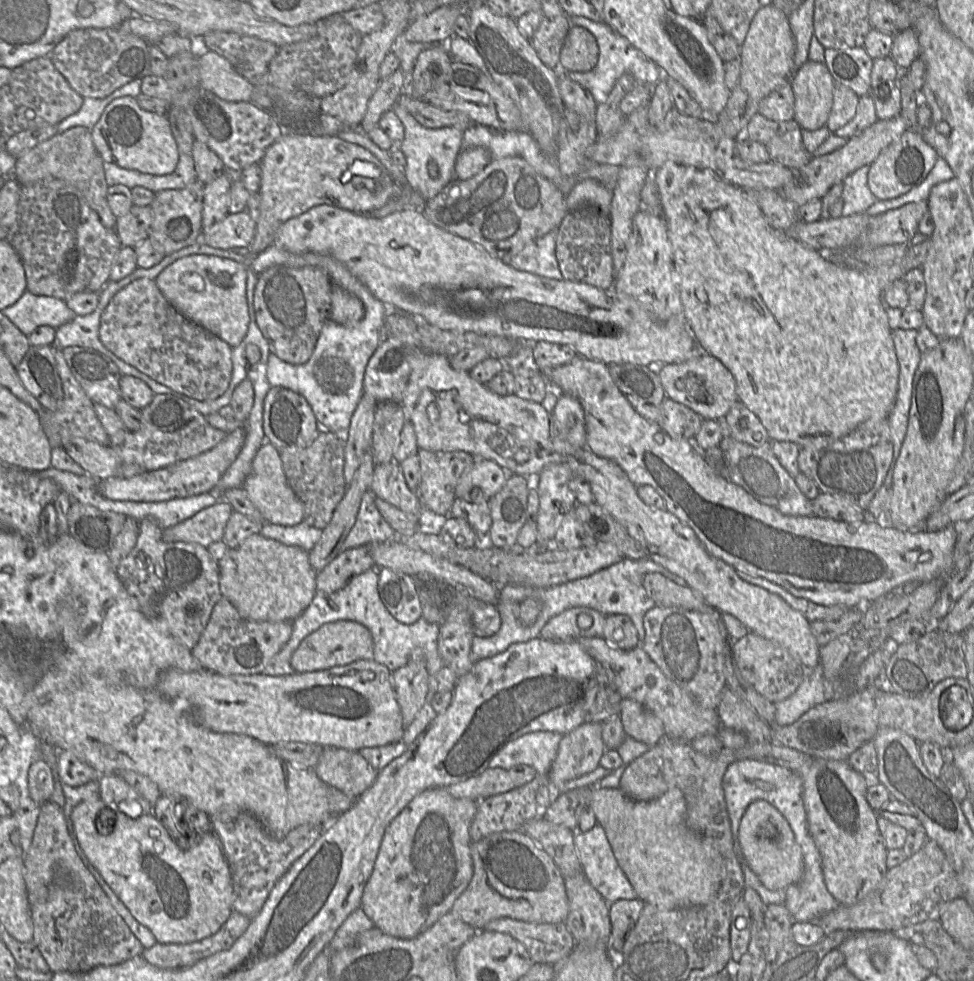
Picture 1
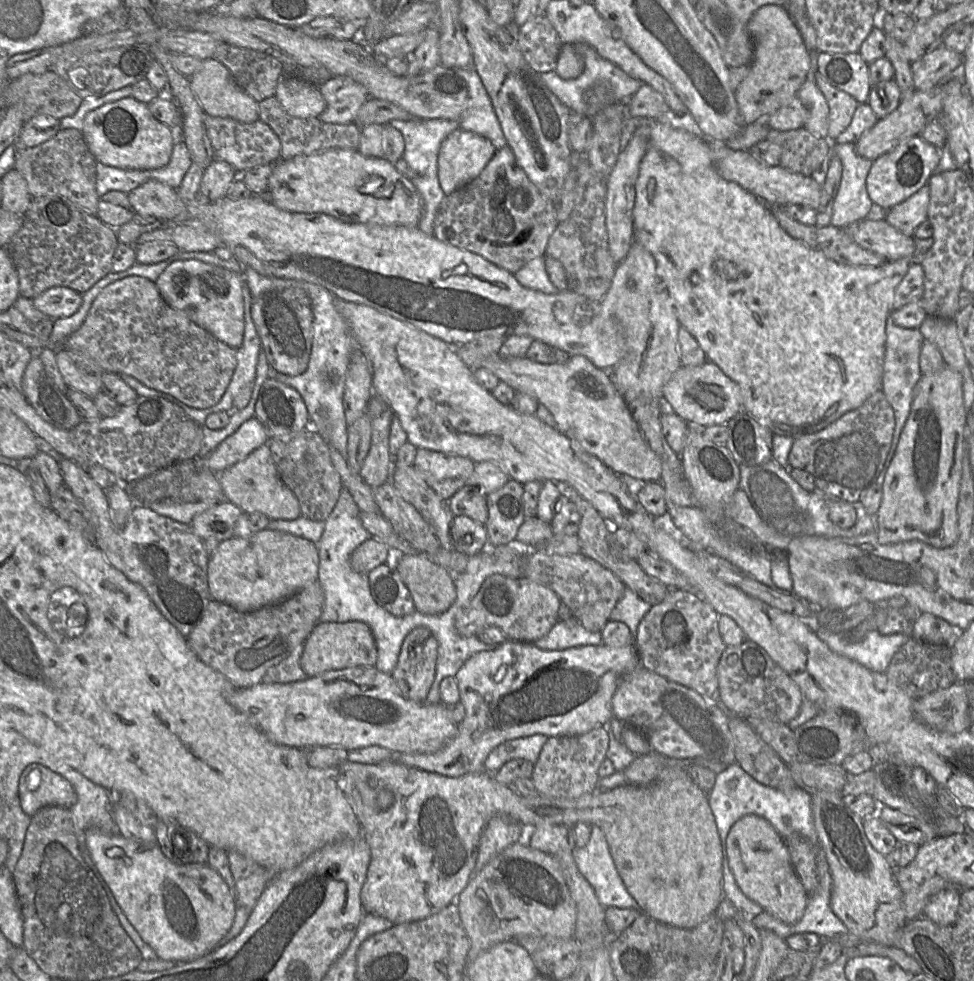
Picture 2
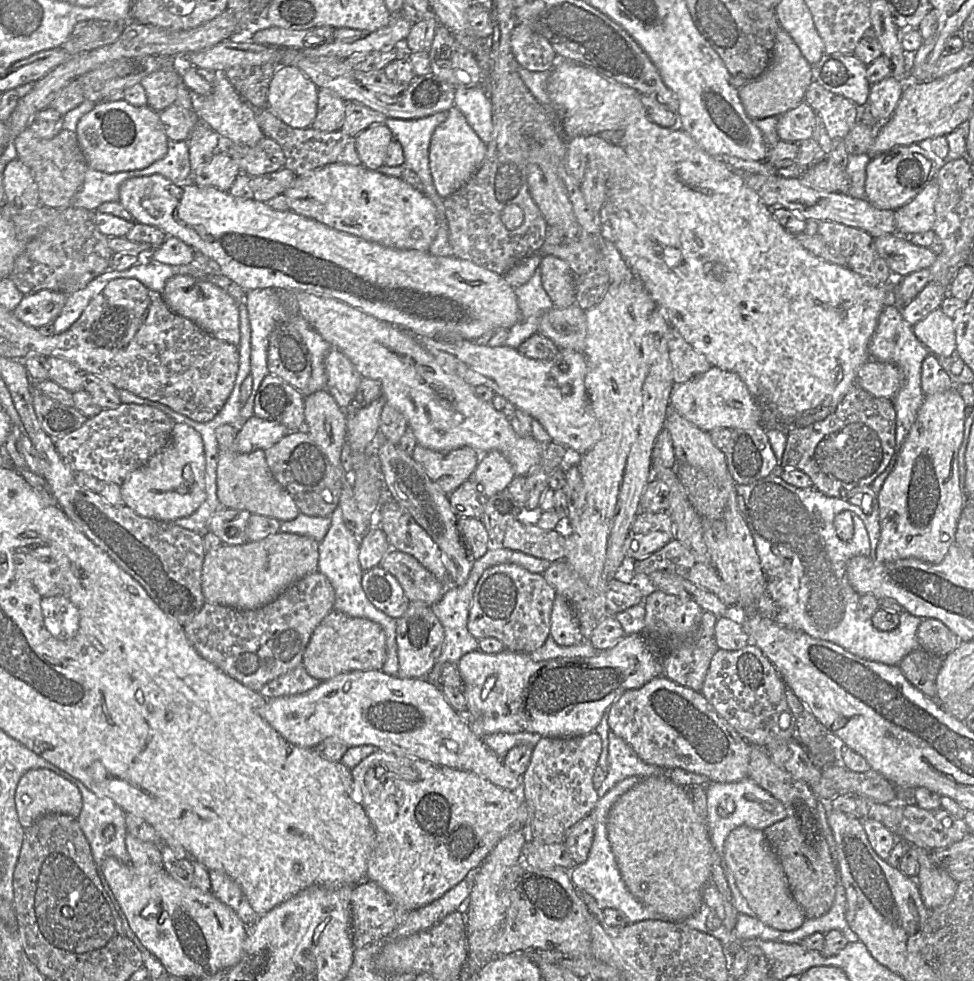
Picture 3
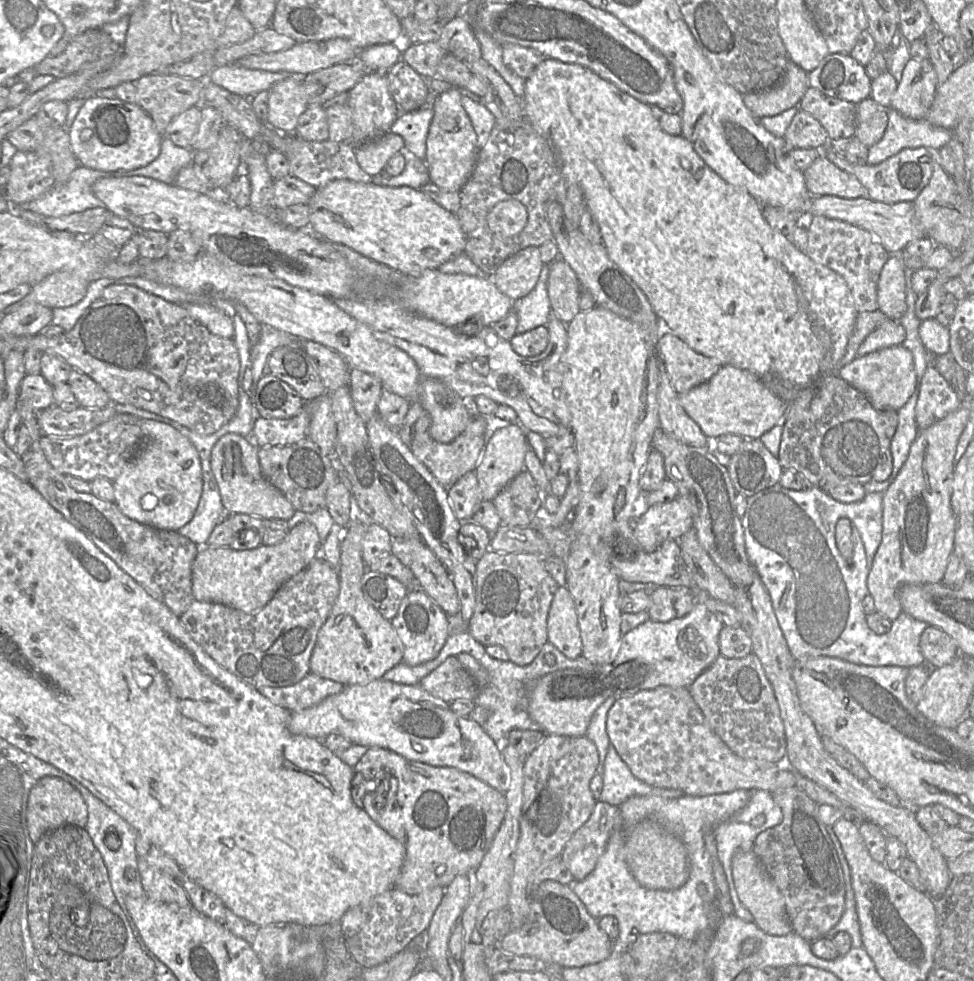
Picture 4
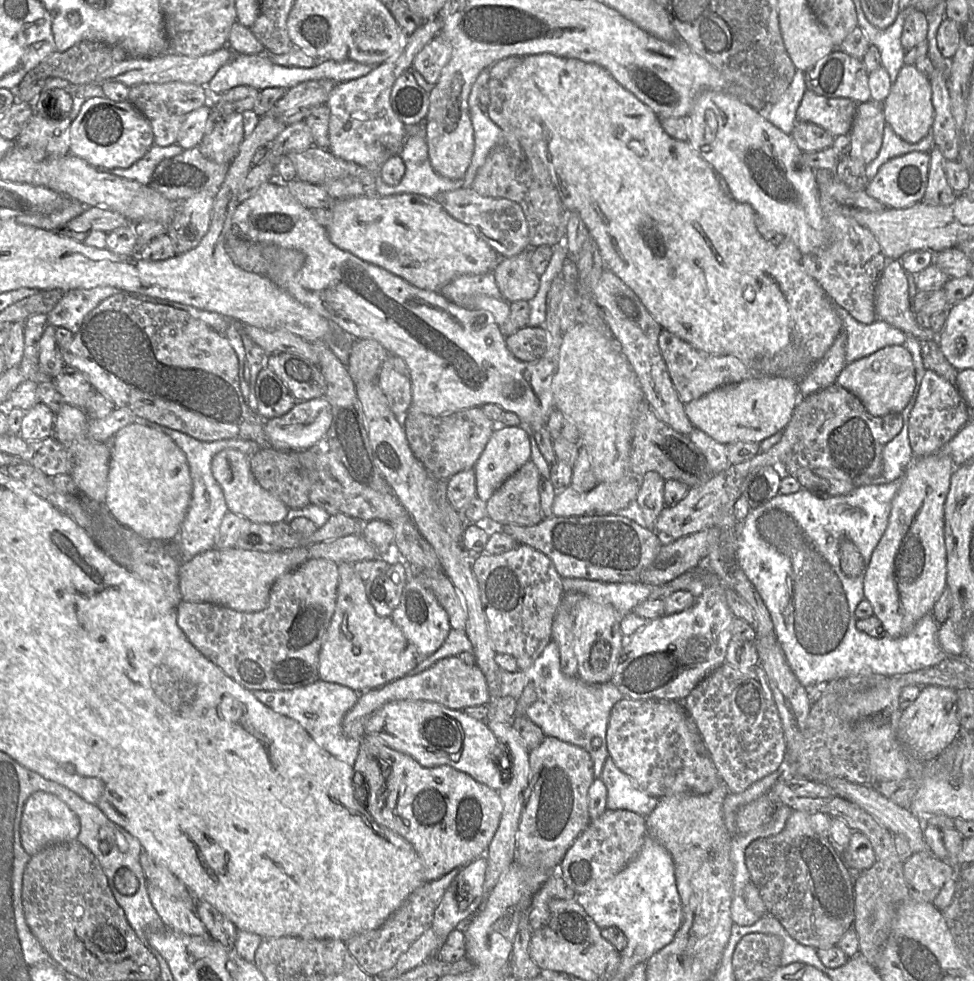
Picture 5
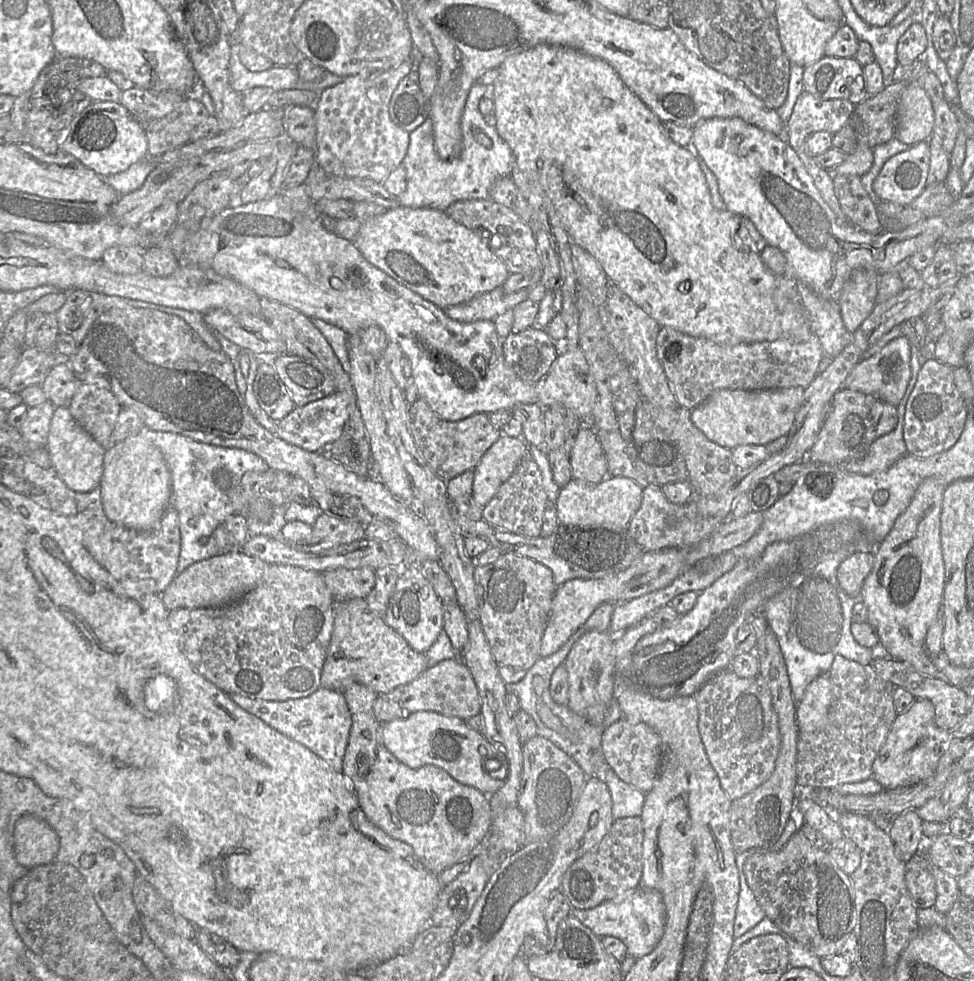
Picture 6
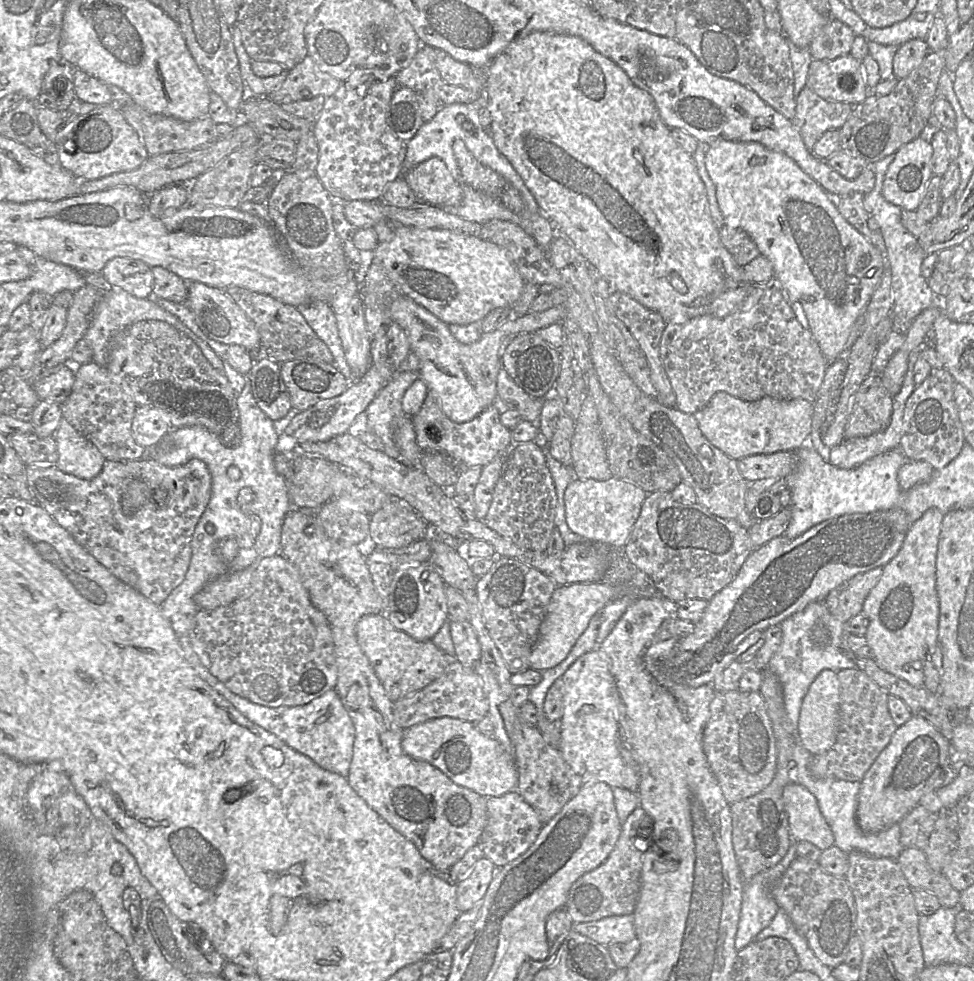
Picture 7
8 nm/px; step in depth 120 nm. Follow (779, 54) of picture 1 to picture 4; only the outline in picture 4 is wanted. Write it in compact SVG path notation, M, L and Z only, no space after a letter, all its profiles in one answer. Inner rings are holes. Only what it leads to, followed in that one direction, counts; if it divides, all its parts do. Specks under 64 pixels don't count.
M790 60L778 84L769 89L743 94L742 97L751 113L763 118L797 106L808 87L808 73Z

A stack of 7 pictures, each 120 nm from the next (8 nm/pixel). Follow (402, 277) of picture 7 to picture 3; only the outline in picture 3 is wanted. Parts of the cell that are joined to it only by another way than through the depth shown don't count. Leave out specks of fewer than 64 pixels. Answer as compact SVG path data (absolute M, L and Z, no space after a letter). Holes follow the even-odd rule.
M325 165L297 176L293 184L281 195L288 200L290 210L301 216L316 220L337 231L397 250L429 251L439 226L436 207L423 192L413 188L401 177L387 176L363 165Z

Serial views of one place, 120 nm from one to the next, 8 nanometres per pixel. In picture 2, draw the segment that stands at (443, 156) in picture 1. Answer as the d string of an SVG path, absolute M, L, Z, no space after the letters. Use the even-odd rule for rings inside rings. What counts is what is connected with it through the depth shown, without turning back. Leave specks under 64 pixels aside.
M411 118L409 120L395 119L389 123L403 135L405 142L403 158L414 171L411 182L422 198L423 211L418 228L425 234L433 236L436 212L445 197L438 179L438 153L443 140L460 127L459 120Z

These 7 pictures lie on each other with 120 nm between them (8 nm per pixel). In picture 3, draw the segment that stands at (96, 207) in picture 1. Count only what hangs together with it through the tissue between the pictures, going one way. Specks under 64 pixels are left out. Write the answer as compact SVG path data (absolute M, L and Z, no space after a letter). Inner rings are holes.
M28 127L13 140L18 159L31 170L38 185L42 206L67 208L81 190L89 168L75 131L62 129L50 139L38 138Z

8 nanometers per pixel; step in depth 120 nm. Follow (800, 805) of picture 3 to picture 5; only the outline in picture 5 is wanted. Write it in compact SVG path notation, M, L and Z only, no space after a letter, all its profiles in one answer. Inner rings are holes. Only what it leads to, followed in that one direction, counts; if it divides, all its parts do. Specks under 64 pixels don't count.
M793 810L780 833L752 841L745 850L745 863L751 882L759 890L767 914L777 918L789 935L799 943L816 950L837 946L843 934L853 927L855 873L847 867L832 844L814 831L807 812Z

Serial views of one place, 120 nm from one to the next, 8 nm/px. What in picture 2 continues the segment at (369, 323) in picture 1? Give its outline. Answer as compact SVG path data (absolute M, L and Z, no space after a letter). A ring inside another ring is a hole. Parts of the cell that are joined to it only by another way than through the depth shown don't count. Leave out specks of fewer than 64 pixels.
M245 268L245 275L253 298L259 297L267 291L289 287L304 290L311 300L314 315L312 352L307 370L299 376L288 376L275 373L271 371L265 351L262 349L258 356L256 377L252 392L259 392L263 382L270 376L294 388L305 402L310 416L311 426L326 439L331 447L335 448L347 459L348 425L343 407L343 393L351 353L356 350L356 345L351 337L347 322L336 307L337 298L326 288L319 285L297 280L264 276L251 268Z

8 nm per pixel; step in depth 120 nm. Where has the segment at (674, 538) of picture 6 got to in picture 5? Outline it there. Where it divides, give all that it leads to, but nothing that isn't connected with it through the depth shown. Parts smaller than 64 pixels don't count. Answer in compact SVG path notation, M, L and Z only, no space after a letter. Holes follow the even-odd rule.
M647 472L641 478L641 487L636 501L642 510L645 527L654 530L661 511L666 507L664 485L666 480L657 472Z

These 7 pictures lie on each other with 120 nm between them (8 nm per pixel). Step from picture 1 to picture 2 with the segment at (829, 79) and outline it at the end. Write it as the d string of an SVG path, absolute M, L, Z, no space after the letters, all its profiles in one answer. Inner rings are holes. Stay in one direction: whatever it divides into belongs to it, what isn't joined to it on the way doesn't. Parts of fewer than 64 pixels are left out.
M809 72L808 78L797 93L797 97L807 109L804 128L816 137L827 138L829 106L812 75L815 74Z

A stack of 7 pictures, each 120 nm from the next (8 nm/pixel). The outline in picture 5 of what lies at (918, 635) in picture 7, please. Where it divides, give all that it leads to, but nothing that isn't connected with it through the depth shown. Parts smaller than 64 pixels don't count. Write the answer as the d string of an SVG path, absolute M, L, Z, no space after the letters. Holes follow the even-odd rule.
M937 452L935 454L931 454L924 457L914 457L910 464L907 466L903 476L901 485L892 500L890 515L888 519L887 528L881 537L879 543L875 547L871 560L866 566L864 571L864 598L866 598L873 608L873 615L875 615L882 623L886 635L890 637L901 637L907 634L920 620L927 614L932 614L932 610L947 587L947 553L946 553L946 545L945 545L945 535L944 535L944 526L945 526L945 518L944 518L944 505L945 501L950 489L951 485L951 476L954 472L955 465L953 463L952 458L944 454L942 452Z

